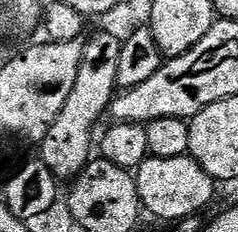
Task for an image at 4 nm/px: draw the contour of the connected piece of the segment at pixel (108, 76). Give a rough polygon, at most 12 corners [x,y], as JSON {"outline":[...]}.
{"outline":[[84,39],[67,104],[39,143],[59,180],[95,150],[93,129],[119,90],[122,39]]}

